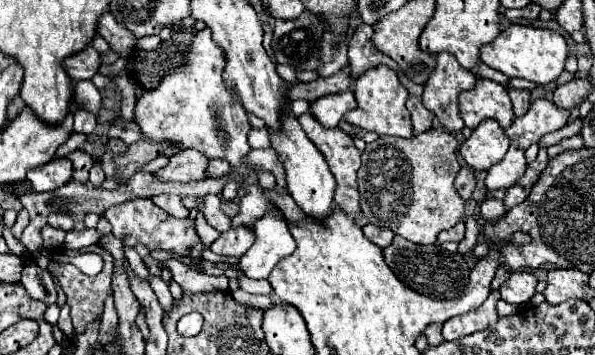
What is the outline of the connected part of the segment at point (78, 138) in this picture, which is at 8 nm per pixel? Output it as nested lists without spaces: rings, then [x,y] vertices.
[[[72,132],[70,134],[70,138],[64,142],[64,146],[60,146],[58,150],[56,150],[56,158],[62,158],[62,156],[66,156],[66,154],[70,154],[72,150],[76,150],[76,148],[82,148],[82,144],[86,142],[86,136],[84,134],[78,134],[78,132]]]

